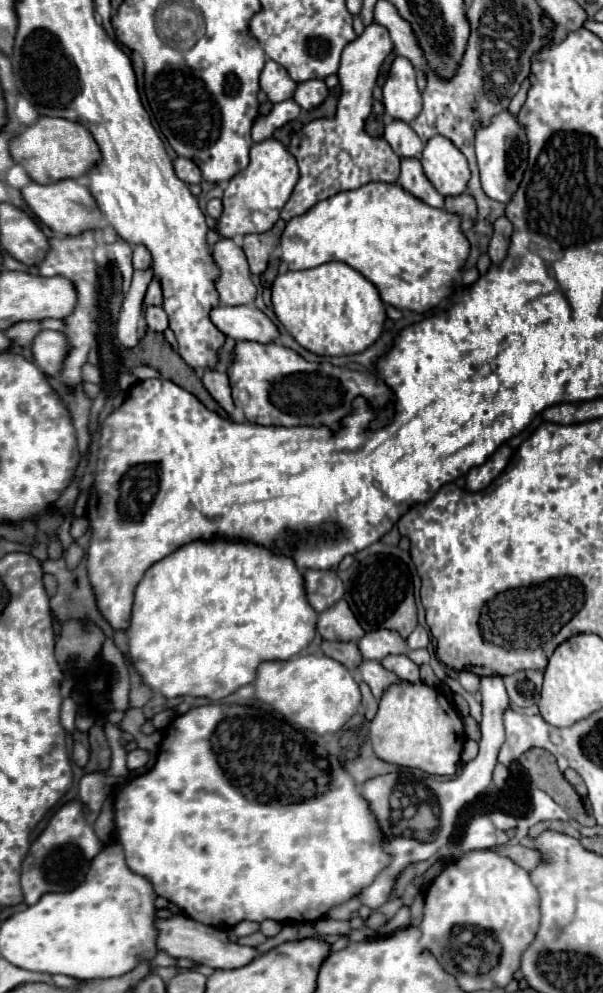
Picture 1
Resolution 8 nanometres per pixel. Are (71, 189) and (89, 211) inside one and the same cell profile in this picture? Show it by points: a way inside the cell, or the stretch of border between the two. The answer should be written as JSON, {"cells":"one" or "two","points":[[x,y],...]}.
{"cells":"one","points":[[85,197]]}

